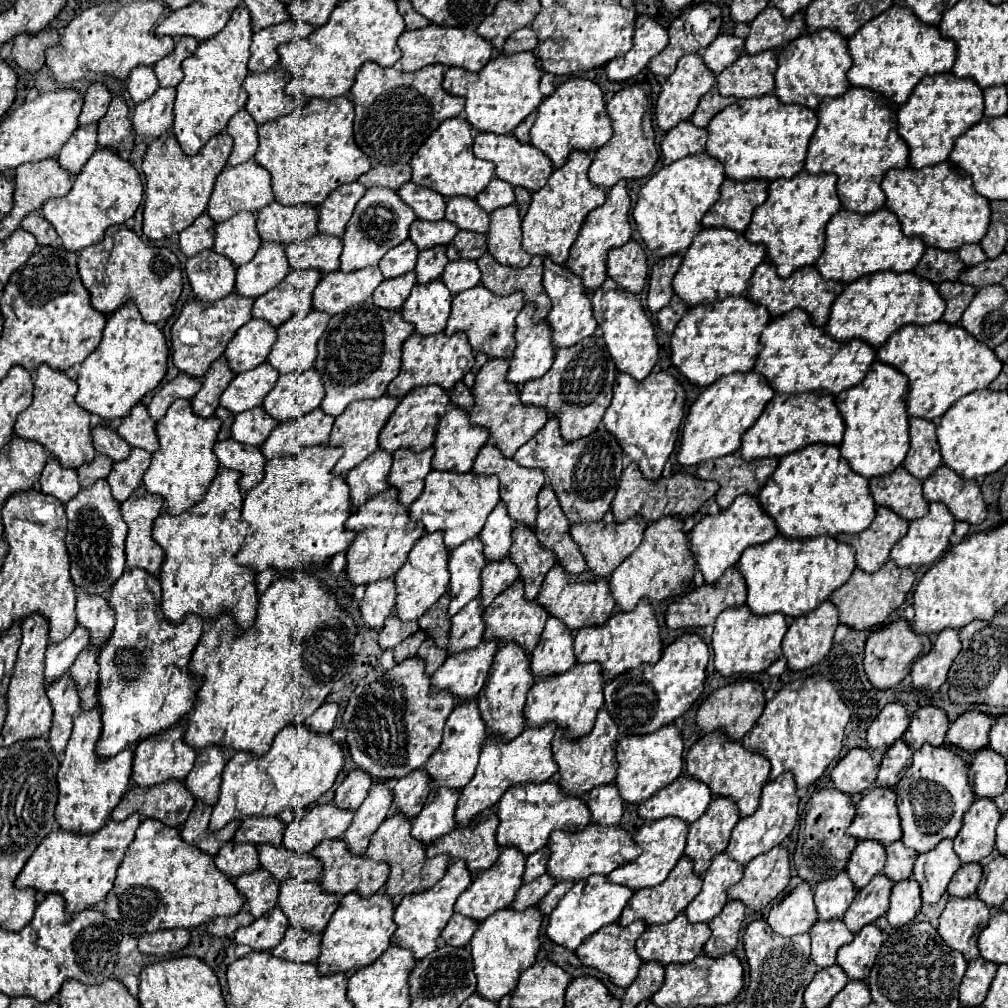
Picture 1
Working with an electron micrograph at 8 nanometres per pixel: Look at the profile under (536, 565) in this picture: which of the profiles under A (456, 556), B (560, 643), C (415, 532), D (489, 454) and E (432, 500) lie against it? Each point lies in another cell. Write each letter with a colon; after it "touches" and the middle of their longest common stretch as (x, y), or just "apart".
A: apart
B: apart
C: apart
D: touches (525, 525)
E: apart

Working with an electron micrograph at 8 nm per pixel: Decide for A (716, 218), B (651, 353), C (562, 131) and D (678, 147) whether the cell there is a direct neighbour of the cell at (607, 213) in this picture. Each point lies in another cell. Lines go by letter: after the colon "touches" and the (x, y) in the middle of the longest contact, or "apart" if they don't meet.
A: apart
B: touches (599, 286)
C: apart
D: apart

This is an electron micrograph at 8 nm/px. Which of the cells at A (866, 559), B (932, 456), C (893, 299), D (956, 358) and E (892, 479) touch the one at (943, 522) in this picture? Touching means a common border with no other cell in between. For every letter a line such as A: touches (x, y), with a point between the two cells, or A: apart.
A: touches (897, 540)
B: apart
C: apart
D: apart
E: touches (923, 516)

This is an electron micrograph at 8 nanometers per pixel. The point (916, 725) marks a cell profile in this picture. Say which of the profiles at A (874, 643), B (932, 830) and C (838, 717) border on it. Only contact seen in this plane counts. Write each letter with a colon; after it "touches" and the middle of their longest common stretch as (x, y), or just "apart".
A: apart
B: touches (930, 744)
C: apart

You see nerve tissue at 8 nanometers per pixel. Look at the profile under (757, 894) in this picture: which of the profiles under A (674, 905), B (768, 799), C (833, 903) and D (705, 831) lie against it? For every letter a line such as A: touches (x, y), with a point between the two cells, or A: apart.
A: apart
B: touches (762, 853)
C: apart
D: apart

